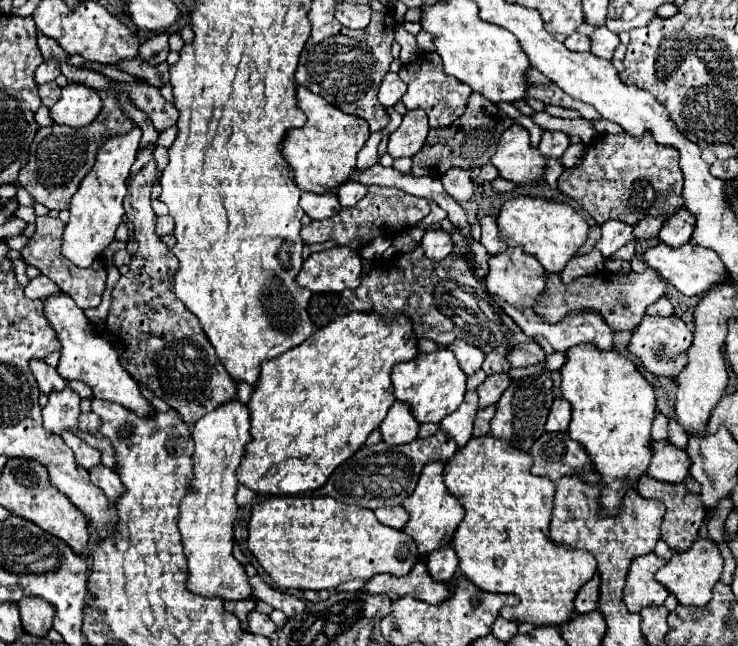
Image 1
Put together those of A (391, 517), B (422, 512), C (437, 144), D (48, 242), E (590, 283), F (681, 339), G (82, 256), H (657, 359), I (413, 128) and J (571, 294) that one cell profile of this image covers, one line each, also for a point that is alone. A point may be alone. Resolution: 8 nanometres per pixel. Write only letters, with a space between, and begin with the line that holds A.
A
B
C
D
E J
F H
G
I

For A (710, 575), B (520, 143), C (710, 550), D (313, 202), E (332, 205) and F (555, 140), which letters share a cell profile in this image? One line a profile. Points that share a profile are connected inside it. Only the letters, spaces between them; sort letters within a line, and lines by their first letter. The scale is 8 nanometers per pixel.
A C
B
D E
F

